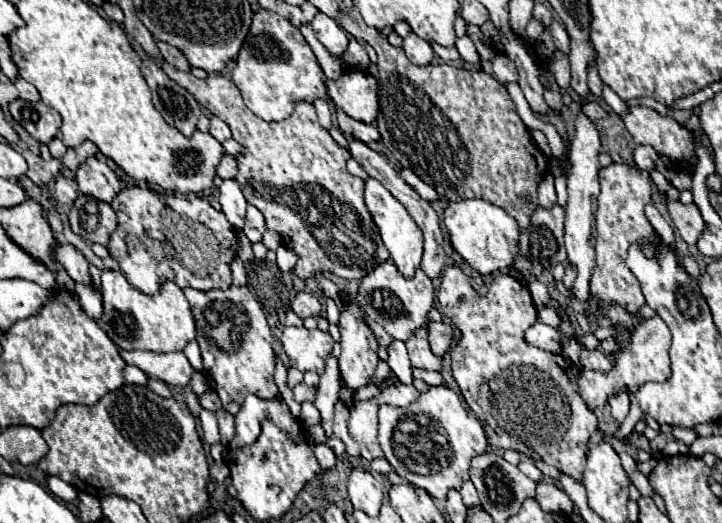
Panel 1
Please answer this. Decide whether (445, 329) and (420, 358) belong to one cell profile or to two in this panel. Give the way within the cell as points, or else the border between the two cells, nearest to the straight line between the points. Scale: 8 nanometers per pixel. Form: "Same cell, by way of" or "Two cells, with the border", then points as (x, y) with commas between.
Two cells, with the border (426, 327), (429, 348), (431, 348), (433, 354), (437, 356), (437, 358), (441, 359)

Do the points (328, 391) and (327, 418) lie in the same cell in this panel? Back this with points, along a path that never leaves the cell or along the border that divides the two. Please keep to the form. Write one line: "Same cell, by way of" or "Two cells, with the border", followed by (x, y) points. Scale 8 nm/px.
Same cell, by way of (327, 405)

